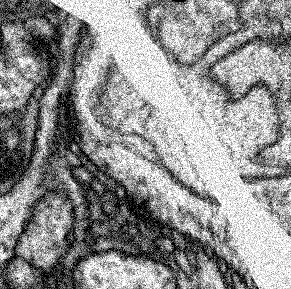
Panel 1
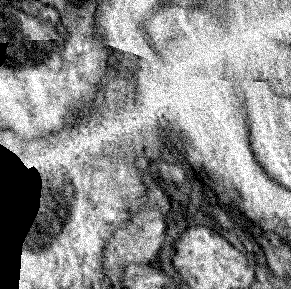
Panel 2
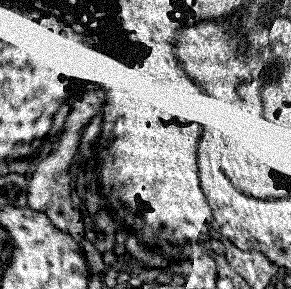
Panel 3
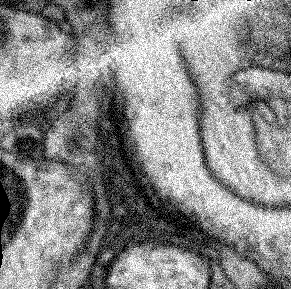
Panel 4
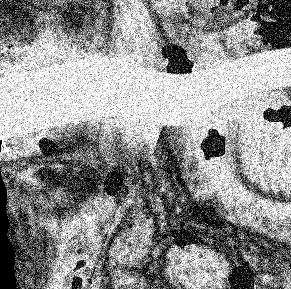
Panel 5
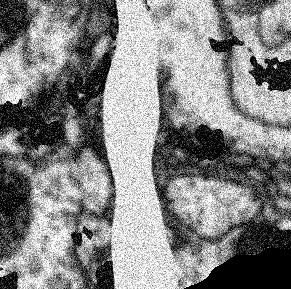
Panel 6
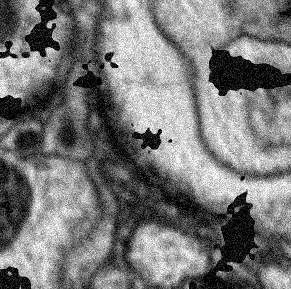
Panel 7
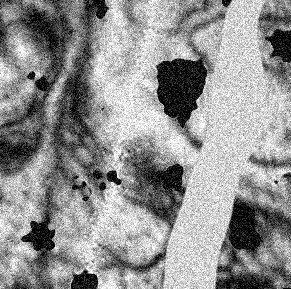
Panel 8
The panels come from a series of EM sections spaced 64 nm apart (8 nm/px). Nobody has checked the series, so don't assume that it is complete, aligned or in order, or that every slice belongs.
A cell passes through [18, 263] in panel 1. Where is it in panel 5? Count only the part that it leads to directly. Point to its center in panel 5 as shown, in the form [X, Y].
[125, 286]

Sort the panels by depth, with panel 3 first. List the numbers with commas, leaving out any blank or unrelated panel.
3, 4, 7, 2, 6, 5, 8, 1

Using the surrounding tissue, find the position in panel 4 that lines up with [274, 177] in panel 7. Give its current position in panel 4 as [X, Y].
[281, 212]

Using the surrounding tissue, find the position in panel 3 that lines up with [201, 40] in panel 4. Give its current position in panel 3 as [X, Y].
[199, 59]

